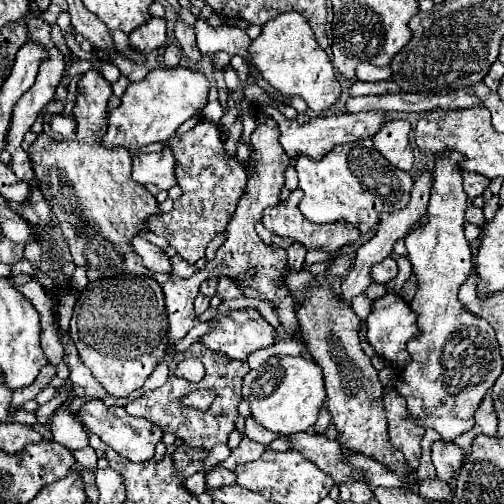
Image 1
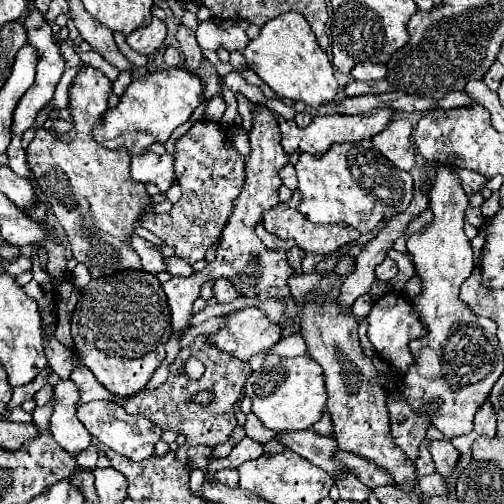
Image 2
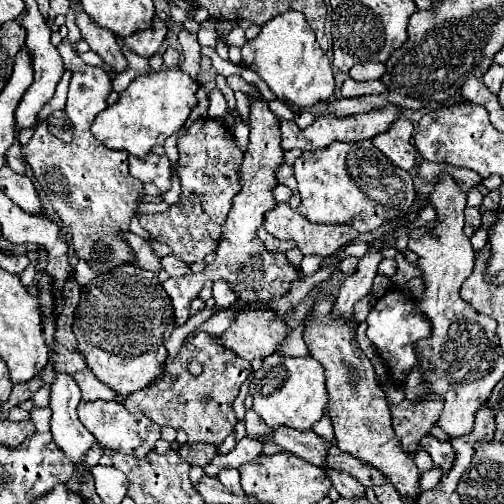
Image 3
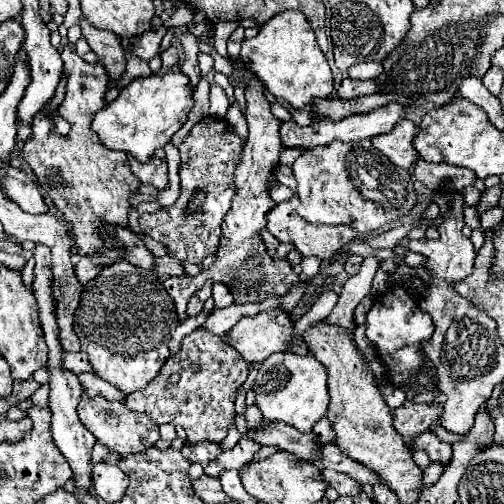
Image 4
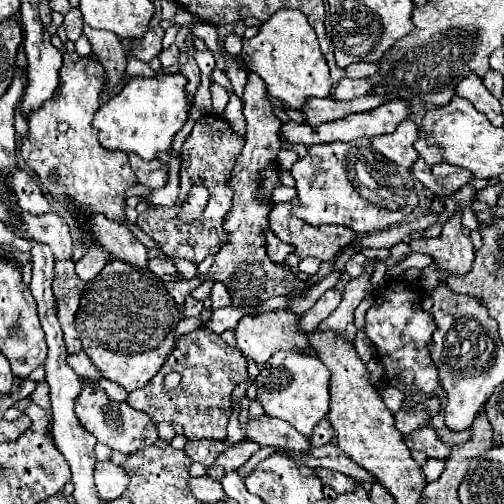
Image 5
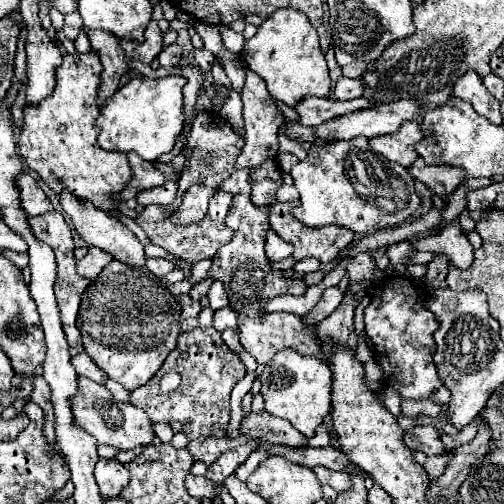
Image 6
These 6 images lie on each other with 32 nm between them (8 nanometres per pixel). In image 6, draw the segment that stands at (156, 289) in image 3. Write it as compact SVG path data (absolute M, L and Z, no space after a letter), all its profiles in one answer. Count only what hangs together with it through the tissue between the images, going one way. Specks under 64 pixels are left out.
M112 260L82 294L78 330L84 350L96 366L132 392L146 384L176 348L180 306L162 278L152 276L146 268L132 268Z

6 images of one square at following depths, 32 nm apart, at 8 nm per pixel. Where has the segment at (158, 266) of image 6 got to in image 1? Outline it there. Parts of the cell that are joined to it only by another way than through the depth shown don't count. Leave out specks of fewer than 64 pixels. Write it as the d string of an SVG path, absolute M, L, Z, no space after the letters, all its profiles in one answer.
M172 258L172 274L180 276L180 278L188 278L196 272L196 268L188 262L184 262L182 258Z

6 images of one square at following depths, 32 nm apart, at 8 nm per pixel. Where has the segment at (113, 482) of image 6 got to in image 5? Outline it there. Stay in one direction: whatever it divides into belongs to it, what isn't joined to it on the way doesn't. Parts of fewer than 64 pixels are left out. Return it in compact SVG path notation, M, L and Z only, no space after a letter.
M110 460L96 462L94 480L96 480L96 488L98 488L100 498L106 502L120 498L130 482L124 468L118 464L112 464Z

